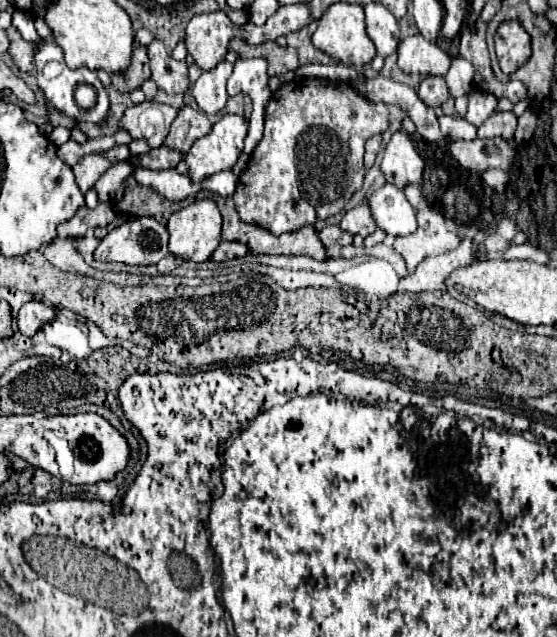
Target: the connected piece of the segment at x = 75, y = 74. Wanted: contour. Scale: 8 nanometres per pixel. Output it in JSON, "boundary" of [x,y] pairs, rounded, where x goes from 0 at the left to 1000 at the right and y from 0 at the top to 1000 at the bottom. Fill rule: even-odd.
{"boundary":[[[79,68],[75,77],[65,83],[61,89],[65,96],[65,121],[68,121],[68,137],[75,140],[86,165],[93,165],[97,171],[111,174],[115,181],[129,184],[133,190],[144,190],[144,193],[169,193],[176,199],[190,199],[190,184],[194,184],[194,174],[197,174],[197,159],[194,159],[194,146],[187,140],[187,133],[180,130],[172,111],[162,111],[154,105],[144,105],[144,108],[126,108],[118,99],[115,99],[115,86],[108,80],[108,74],[101,74],[101,68]],[[144,130],[162,130],[169,133],[172,146],[176,146],[176,159],[165,171],[147,171],[136,165],[133,159],[133,140],[144,133]]]}

